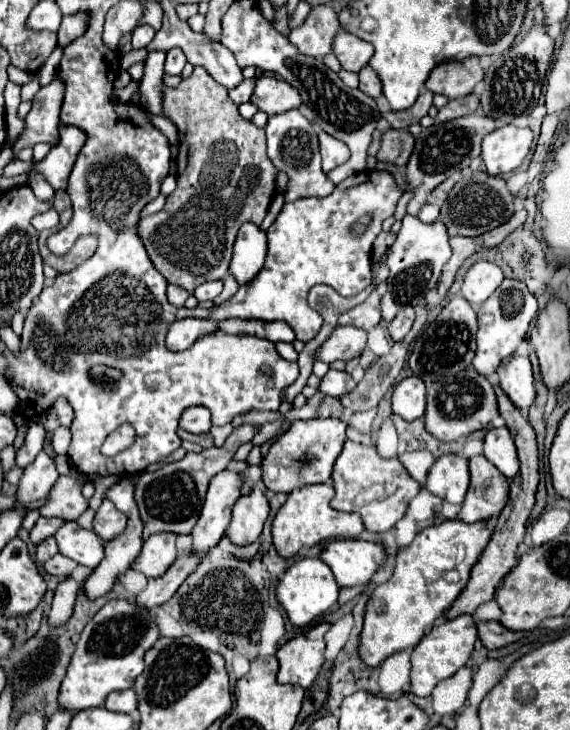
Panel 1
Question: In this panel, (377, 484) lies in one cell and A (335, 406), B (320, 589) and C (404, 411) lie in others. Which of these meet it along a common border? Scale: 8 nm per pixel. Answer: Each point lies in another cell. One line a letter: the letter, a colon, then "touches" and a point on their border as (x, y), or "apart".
A: apart
B: apart
C: apart

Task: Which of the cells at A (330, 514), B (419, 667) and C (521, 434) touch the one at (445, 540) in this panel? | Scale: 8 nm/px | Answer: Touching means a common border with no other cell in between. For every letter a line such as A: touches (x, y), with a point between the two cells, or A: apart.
A: apart
B: touches (423, 636)
C: touches (470, 573)

